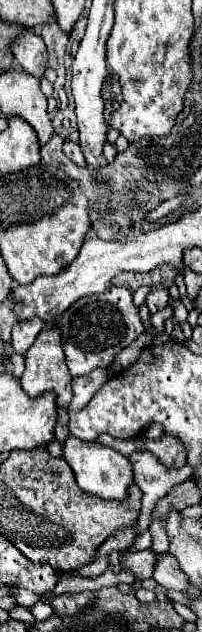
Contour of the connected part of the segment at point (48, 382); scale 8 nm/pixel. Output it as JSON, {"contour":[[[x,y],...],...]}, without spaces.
{"contour":[[[55,326],[43,328],[39,332],[39,336],[35,338],[35,342],[31,344],[31,348],[25,354],[25,374],[21,376],[21,386],[23,390],[31,396],[37,398],[47,390],[55,390],[57,392],[57,404],[59,408],[65,408],[71,402],[71,382],[73,376],[69,374],[69,368],[65,364],[65,352],[63,352],[63,344],[61,344],[61,330],[57,330]]]}

